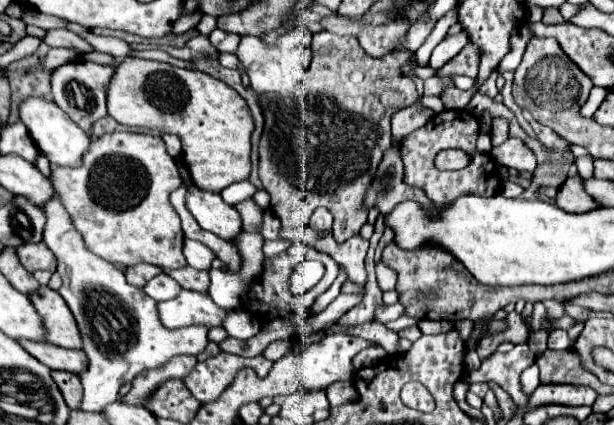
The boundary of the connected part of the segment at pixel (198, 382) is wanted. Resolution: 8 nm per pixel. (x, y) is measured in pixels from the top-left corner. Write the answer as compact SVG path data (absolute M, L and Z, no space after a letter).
M219 352L205 362L197 362L197 366L187 374L183 382L201 404L207 404L217 400L219 394L233 382L235 374L245 366L251 366L257 376L263 378L269 374L273 362L263 354L259 354L257 358L245 358L229 352Z

